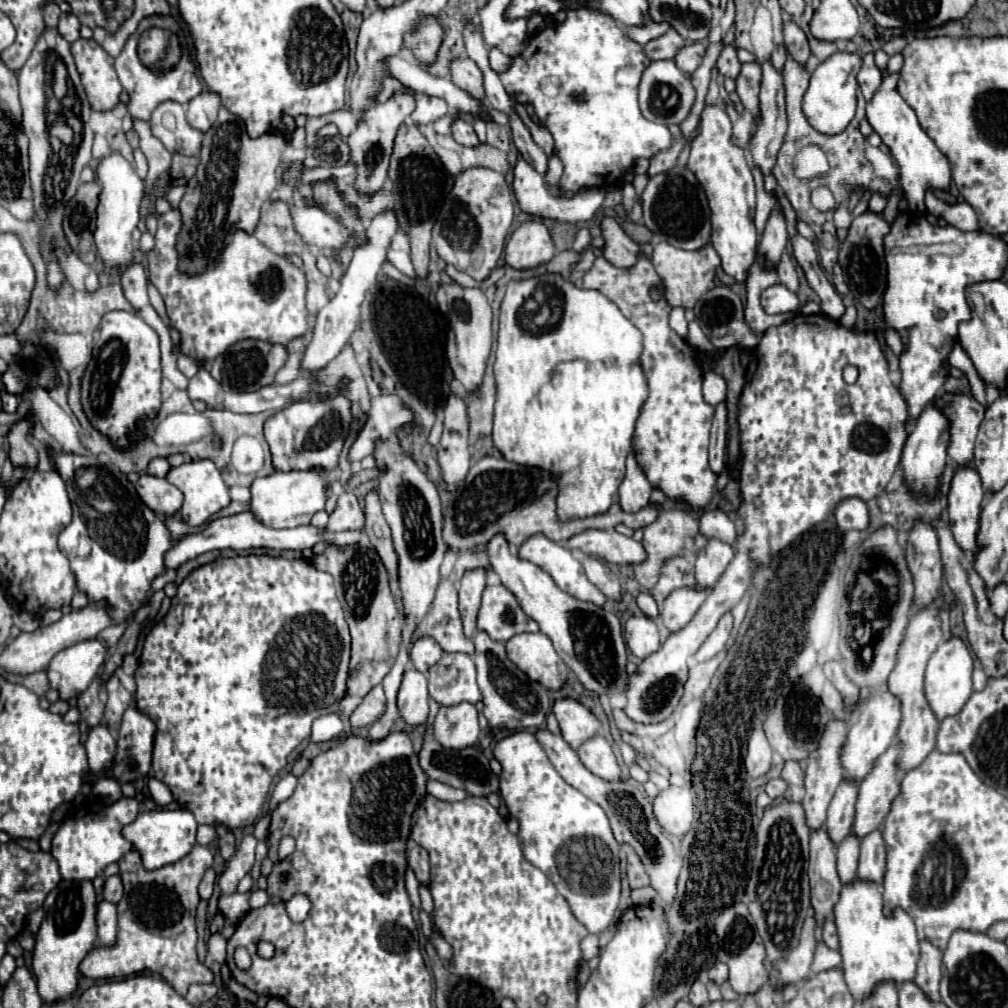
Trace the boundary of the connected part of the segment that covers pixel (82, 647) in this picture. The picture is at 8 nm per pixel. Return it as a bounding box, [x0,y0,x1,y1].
[47,638,107,700]

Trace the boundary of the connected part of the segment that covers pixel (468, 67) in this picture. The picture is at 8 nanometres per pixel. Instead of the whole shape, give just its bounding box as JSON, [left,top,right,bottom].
[451,58,483,98]

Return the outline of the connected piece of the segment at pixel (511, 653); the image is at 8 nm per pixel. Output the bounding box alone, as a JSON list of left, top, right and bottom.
[505,634,569,690]

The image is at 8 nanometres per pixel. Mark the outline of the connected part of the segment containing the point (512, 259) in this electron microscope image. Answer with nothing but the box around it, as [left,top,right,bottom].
[505,220,555,268]

